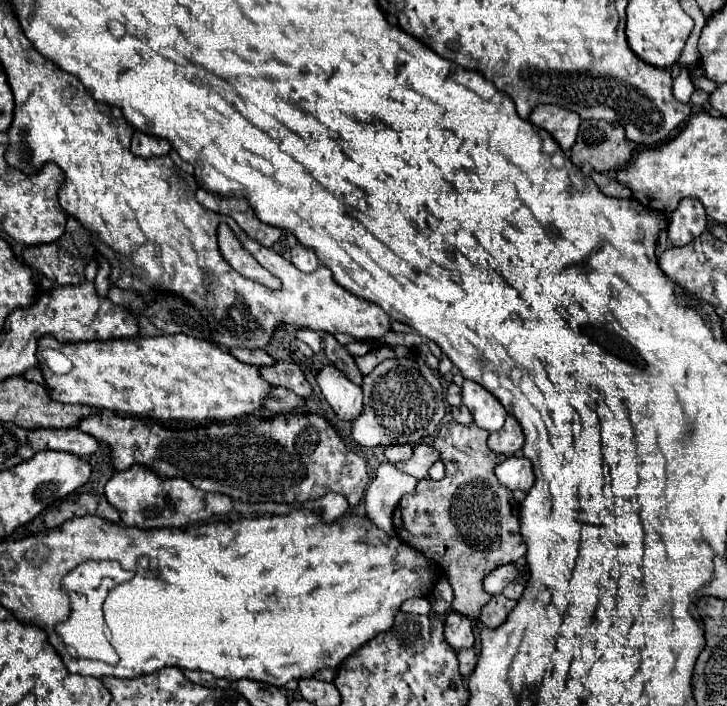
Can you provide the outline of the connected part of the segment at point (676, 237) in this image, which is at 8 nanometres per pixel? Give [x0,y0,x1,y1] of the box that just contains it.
[667,198,707,246]

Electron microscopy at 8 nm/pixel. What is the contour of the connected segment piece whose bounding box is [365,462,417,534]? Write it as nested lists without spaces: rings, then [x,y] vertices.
[[[385,462],[377,468],[375,480],[369,484],[369,502],[365,502],[365,516],[383,532],[393,534],[391,516],[397,502],[405,494],[413,494],[417,480],[399,472],[393,464]]]

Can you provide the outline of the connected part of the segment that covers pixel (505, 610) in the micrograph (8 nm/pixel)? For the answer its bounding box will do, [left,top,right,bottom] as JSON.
[479,594,517,628]

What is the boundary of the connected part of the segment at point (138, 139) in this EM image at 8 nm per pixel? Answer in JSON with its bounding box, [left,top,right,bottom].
[131,134,171,158]

